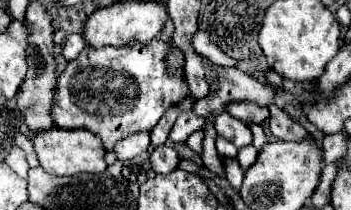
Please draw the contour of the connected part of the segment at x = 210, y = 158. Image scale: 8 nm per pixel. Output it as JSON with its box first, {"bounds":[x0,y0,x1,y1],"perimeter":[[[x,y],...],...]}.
{"bounds":[201,112,225,176],"perimeter":[[[213,112],[205,116],[205,128],[203,128],[205,136],[203,136],[203,152],[201,152],[201,160],[203,160],[205,168],[209,168],[213,174],[223,176],[223,174],[225,174],[223,162],[219,160],[219,156],[217,156],[217,152],[215,152],[217,132],[215,132],[215,128],[213,128],[213,118],[215,118]]]}

